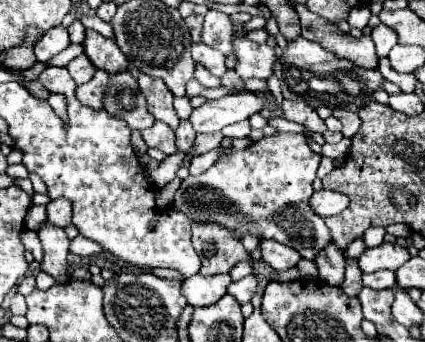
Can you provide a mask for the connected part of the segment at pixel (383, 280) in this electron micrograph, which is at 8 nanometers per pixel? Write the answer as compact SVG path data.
M382 270L382 272L374 272L374 274L362 274L362 284L382 290L382 288L394 288L394 272Z

